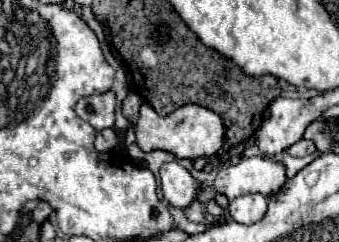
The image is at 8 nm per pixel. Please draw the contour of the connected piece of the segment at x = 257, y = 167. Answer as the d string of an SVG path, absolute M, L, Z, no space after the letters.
M257 155L241 159L237 165L219 171L215 191L227 195L229 201L251 193L275 195L277 191L283 191L287 181L287 169L281 161Z

